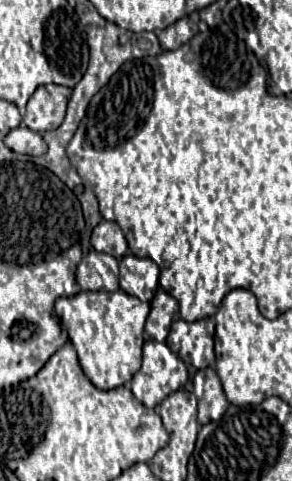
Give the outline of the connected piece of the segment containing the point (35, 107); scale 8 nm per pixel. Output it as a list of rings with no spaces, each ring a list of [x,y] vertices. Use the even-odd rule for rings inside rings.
[[[39,86],[27,102],[27,112],[23,116],[25,126],[35,132],[47,132],[61,126],[71,94],[73,90],[67,86]]]

